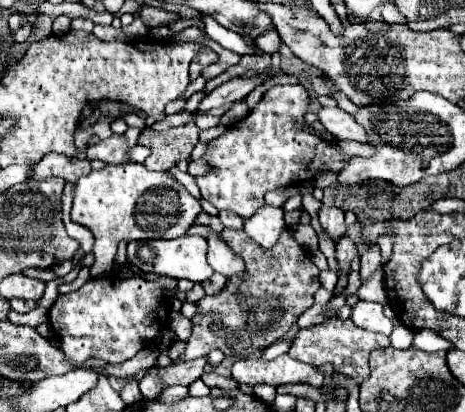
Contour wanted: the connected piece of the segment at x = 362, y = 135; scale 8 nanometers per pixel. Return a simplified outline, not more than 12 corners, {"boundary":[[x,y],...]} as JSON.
{"boundary":[[322,106],[318,120],[338,140],[366,142],[366,130],[344,110]]}

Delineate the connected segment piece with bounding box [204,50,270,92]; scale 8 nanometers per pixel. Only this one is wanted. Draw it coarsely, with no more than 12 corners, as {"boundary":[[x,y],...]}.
{"boundary":[[256,50],[244,54],[236,66],[230,66],[218,78],[210,80],[204,90],[232,80],[248,70],[260,72],[270,66],[270,54]]}

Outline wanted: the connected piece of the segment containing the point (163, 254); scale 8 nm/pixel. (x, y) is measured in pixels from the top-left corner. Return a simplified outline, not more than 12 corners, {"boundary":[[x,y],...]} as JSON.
{"boundary":[[202,236],[128,242],[140,272],[202,282],[214,274]]}

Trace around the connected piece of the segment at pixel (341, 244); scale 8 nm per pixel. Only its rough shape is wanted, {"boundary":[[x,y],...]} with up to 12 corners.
{"boundary":[[348,234],[336,242],[336,258],[344,272],[358,256],[356,242]]}

